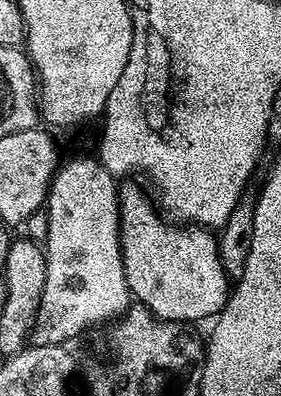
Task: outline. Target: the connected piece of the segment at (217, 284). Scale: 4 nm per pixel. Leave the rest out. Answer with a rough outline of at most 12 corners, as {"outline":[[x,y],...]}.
{"outline":[[119,189],[129,293],[159,320],[219,317],[217,237]]}

